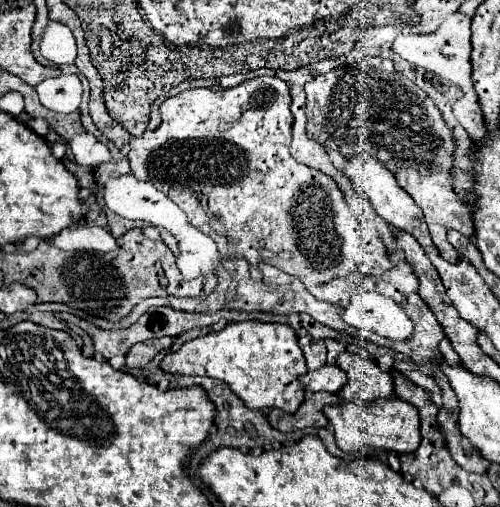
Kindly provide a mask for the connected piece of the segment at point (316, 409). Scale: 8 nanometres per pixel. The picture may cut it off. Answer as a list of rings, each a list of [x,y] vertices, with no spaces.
[[[315,393],[303,401],[303,405],[297,409],[297,413],[285,415],[279,419],[279,409],[271,409],[267,413],[267,419],[269,419],[271,427],[285,431],[285,433],[295,431],[295,429],[305,429],[305,427],[327,427],[327,417],[323,415],[323,407],[337,405],[337,403],[343,403],[337,395]]]

